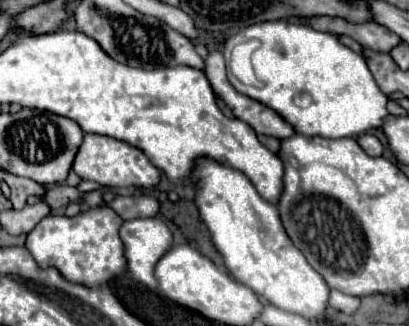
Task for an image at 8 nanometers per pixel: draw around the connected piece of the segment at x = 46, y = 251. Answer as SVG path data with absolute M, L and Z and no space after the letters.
M106 206L88 208L86 212L74 218L46 216L28 234L26 248L34 256L40 268L54 266L70 282L78 282L86 286L100 286L112 280L124 268L124 248L118 238L120 222L122 218Z

